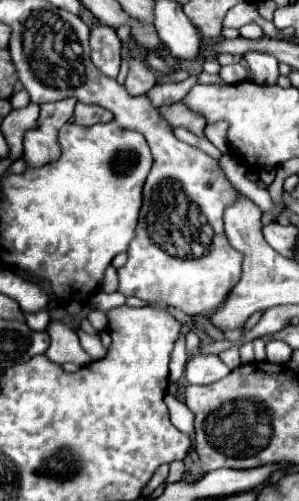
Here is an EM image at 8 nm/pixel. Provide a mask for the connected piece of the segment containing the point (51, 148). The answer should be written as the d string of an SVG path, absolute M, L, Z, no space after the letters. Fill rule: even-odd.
M74 97L40 105L36 125L24 133L24 159L28 167L46 165L60 155L60 145L56 141L58 129L72 117L74 105Z

